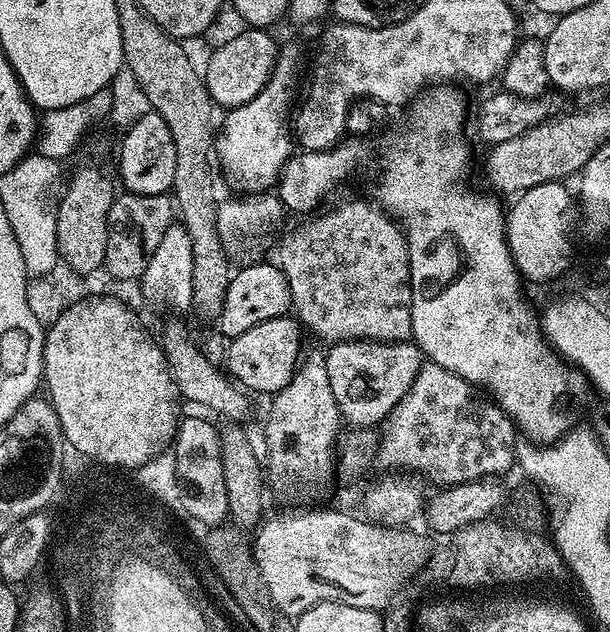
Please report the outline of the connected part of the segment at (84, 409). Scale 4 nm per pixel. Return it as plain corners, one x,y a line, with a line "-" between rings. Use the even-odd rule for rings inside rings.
94,294
91,296
83,296
78,302
72,303
59,314
57,320
48,327
44,334
42,343
42,377
44,379
44,390
56,406
56,413
62,414
62,434
70,434
70,438
75,444
82,445
88,452
94,453
94,458
102,458
103,460
124,460
126,466
134,466
135,460
144,460
144,456
148,452
158,450
162,442
166,442
171,428
174,426
174,417
180,413
180,395
174,387
174,381
170,375
170,369
166,363
166,357
162,351
161,345
157,341
150,339
148,331
142,327
142,322
121,302
118,298
109,298
106,294

